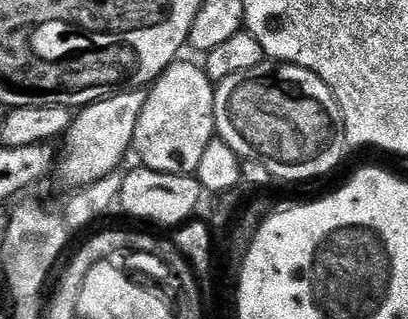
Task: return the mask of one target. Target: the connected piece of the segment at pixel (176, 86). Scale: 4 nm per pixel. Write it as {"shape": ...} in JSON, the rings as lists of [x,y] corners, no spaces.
{"shape":[[[177,61],[171,63],[166,70],[160,74],[160,78],[151,84],[150,90],[145,94],[144,104],[138,117],[138,125],[134,129],[132,147],[134,155],[140,158],[143,166],[149,167],[158,173],[170,173],[171,175],[195,176],[198,169],[198,161],[202,161],[202,153],[206,145],[216,135],[216,114],[214,113],[214,101],[216,100],[216,88],[203,66],[192,63]]]}

